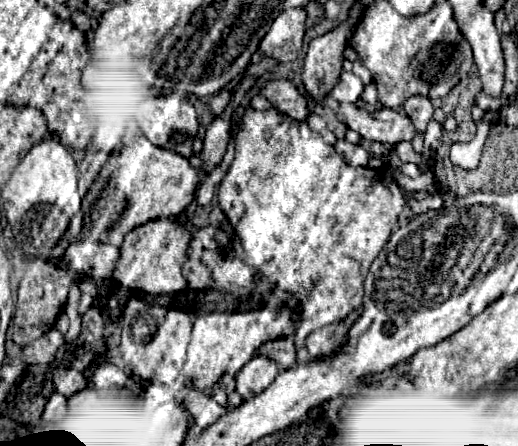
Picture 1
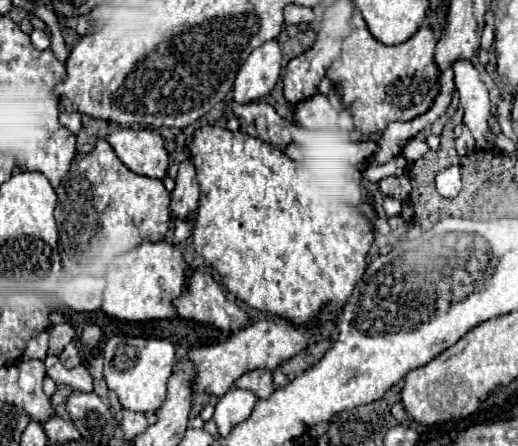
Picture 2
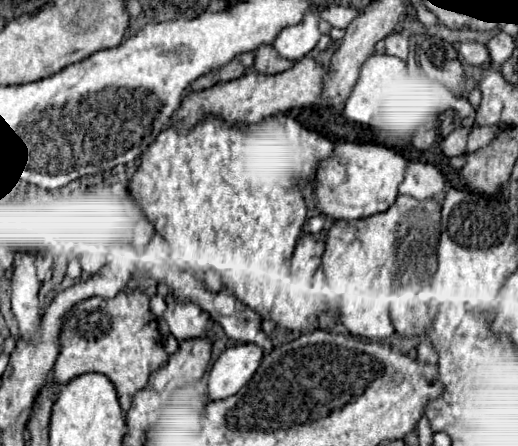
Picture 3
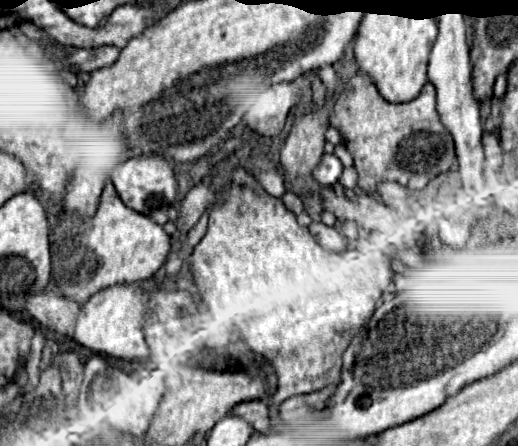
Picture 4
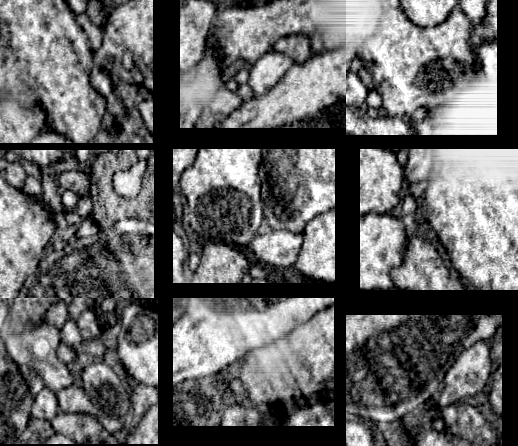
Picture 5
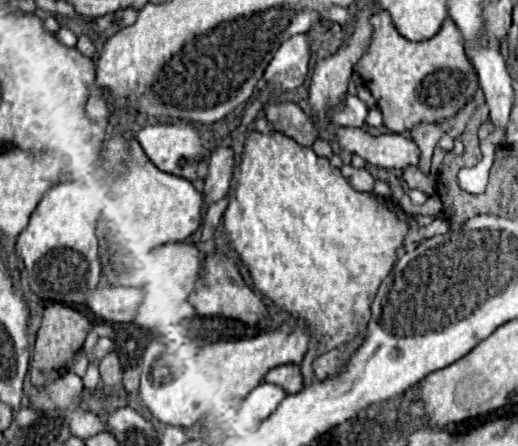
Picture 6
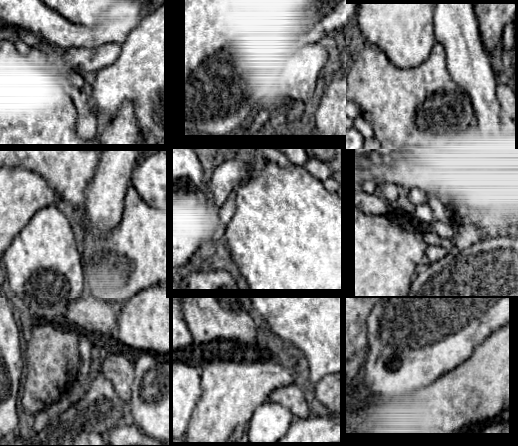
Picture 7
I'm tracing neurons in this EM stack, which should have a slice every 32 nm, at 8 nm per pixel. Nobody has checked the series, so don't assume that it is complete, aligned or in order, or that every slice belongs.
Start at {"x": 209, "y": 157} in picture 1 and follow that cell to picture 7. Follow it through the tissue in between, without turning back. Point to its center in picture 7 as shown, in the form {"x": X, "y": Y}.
{"x": 233, "y": 171}

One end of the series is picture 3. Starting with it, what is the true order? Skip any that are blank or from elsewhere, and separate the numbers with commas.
3, 2, 5, 6, 1, 4, 7

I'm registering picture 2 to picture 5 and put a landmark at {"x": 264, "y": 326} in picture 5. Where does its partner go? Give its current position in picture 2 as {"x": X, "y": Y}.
{"x": 417, "y": 349}

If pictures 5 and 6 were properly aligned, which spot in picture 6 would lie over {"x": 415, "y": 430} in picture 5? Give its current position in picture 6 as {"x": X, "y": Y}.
{"x": 237, "y": 130}

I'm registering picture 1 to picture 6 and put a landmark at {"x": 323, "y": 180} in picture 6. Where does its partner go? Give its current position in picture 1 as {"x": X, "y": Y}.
{"x": 317, "y": 154}

